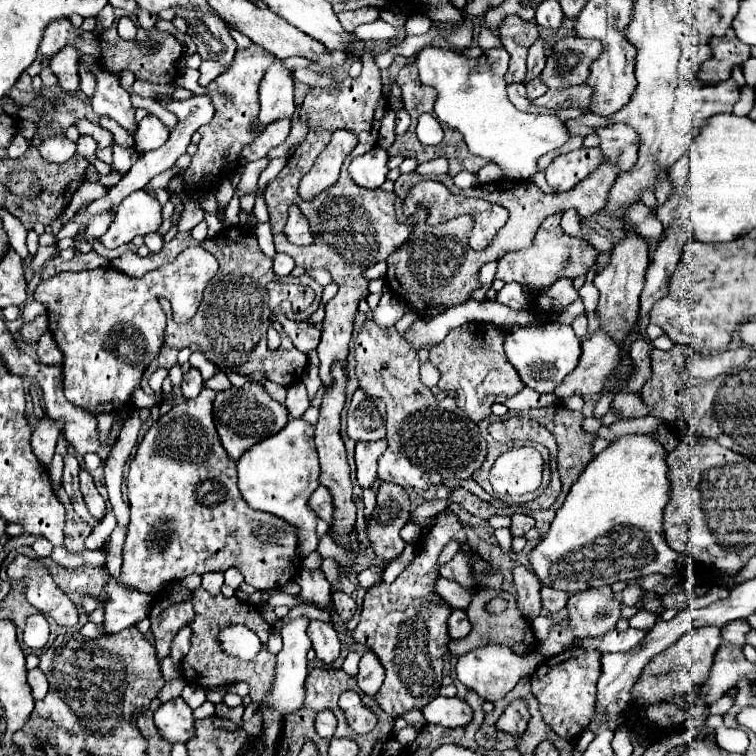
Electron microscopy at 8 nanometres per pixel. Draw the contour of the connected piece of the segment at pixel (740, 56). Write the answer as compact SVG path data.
M731 35L711 39L711 49L713 49L713 57L707 63L703 63L703 69L699 71L699 79L711 83L721 83L729 79L733 67L743 65L751 57L749 47L739 43Z

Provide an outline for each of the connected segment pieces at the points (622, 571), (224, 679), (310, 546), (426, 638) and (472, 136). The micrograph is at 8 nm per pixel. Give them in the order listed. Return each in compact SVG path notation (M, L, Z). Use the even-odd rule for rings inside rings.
M625 435L599 453L565 497L547 535L529 551L541 585L575 593L591 587L633 581L651 573L695 571L695 562L675 553L663 533L663 507L669 503L665 449L651 435Z
M197 589L191 595L193 601L193 609L195 609L195 619L191 623L193 629L193 637L191 637L191 649L189 653L181 659L181 673L185 677L187 683L197 683L203 689L213 689L213 687L225 687L237 681L247 681L251 687L251 699L253 701L263 701L265 695L271 691L273 687L273 679L275 679L275 655L271 655L265 649L271 625L261 617L261 611L253 605L243 603L237 597L223 597L219 595L209 595L205 589ZM231 623L243 623L247 627L253 629L253 633L259 635L263 649L257 653L257 663L255 661L243 661L237 657L229 657L219 649L217 643L217 633ZM187 661L187 663L185 663Z
M291 419L279 435L255 443L237 461L237 487L245 503L251 509L271 513L293 525L297 531L297 551L301 559L317 549L317 515L307 507L307 499L319 487L319 461L313 433L315 425L303 419Z
M455 513L441 515L439 521L423 533L417 545L417 557L393 583L379 583L367 589L361 621L351 633L357 643L363 643L379 657L387 671L385 683L375 699L379 707L393 719L413 709L421 711L439 695L441 689L443 655L447 653L449 643L447 619L451 615L451 607L443 603L439 595L435 595L435 579L439 577L435 563L451 539L457 539L461 545L467 543L465 531Z
M423 47L417 57L417 67L419 67L419 79L425 85L431 85L437 89L437 101L435 101L435 115L441 123L461 131L469 151L473 155L479 155L483 159L489 159L501 167L503 177L511 177L517 181L531 181L535 177L535 163L541 155L561 147L569 135L565 129L565 123L559 121L553 115L531 115L531 113L521 113L513 107L513 103L507 97L507 83L505 83L505 73L509 65L509 53L505 47L493 47L477 57L469 59L465 55L455 55L453 49L443 49L443 47Z

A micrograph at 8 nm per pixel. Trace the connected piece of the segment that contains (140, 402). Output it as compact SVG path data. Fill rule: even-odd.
M137 389L133 393L133 405L137 409L141 409L141 407L153 407L153 405L159 405L161 401L163 401L163 395L145 395L143 389Z

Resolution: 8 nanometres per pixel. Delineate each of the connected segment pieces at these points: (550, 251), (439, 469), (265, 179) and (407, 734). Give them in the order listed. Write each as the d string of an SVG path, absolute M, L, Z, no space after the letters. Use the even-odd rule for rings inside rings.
M555 213L553 217L547 217L545 223L539 227L539 231L533 237L533 245L521 251L511 251L499 259L499 269L497 269L497 279L503 283L521 283L521 285L531 285L533 289L547 289L551 283L555 283L559 277L569 277L575 279L579 275L585 275L589 267L595 263L597 253L595 249L573 235L567 235L559 221L563 213ZM519 279L529 279L529 281L519 281Z
M365 319L359 327L355 339L355 375L359 381L359 389L367 395L381 399L387 405L387 441L389 447L379 459L379 481L395 483L403 489L429 489L441 485L449 479L469 479L473 471L477 471L487 457L487 443L479 433L479 427L461 411L455 399L445 397L437 401L431 389L427 389L419 379L419 357L403 339L395 327L379 327L373 319Z
M273 159L269 165L267 165L267 169L259 175L259 181L257 181L257 193L265 193L265 189L267 189L267 185L279 175L279 171L285 167L285 159Z
M406 726L397 733L397 741L399 741L404 747L411 745L417 738L419 730L412 726Z

